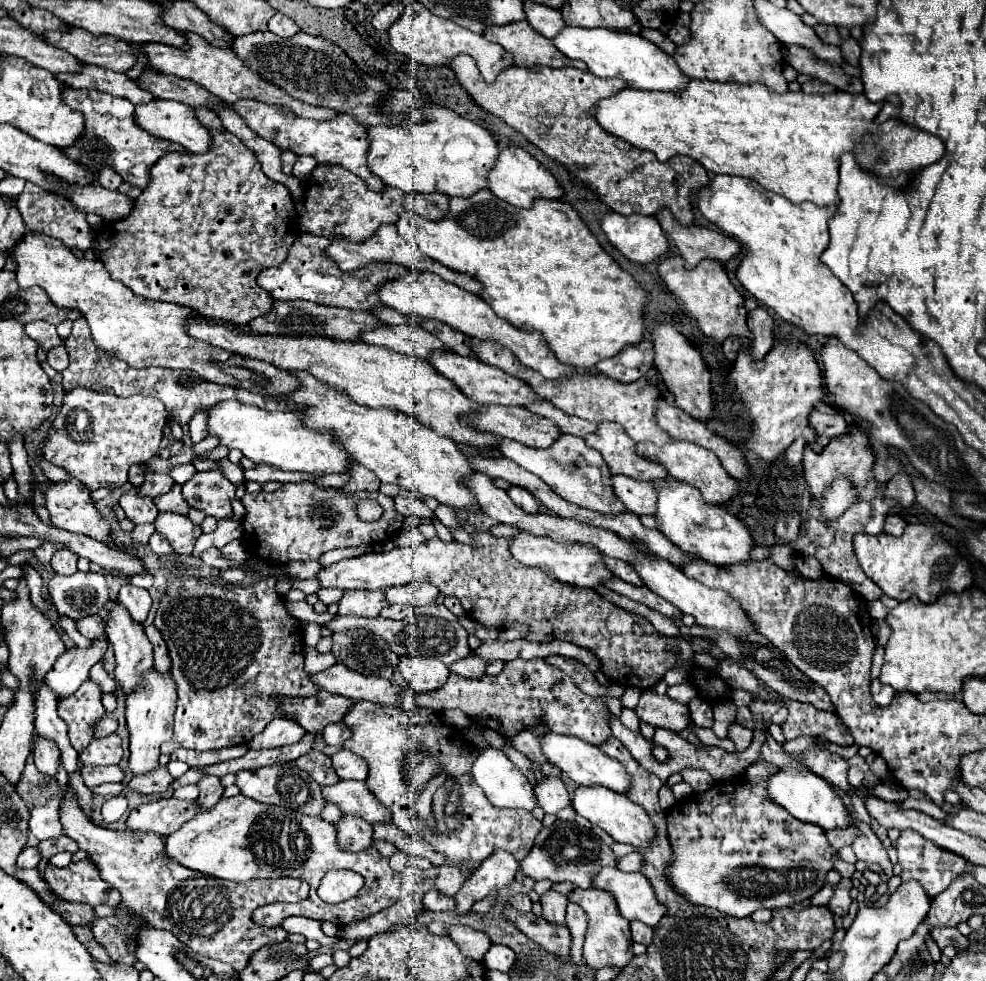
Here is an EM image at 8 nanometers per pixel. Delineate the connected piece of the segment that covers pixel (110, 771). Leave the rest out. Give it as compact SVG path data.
M82 766L80 774L88 788L94 788L104 782L122 782L124 778L120 766Z

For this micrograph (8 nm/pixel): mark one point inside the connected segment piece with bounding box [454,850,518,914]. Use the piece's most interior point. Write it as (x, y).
(497, 872)

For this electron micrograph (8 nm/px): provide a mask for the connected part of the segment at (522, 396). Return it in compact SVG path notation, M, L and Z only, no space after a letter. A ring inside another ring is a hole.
M434 350L428 358L428 364L432 364L432 368L436 368L436 372L440 372L442 376L446 376L450 382L454 382L470 400L478 402L478 404L504 404L504 406L528 406L534 400L540 400L536 396L536 392L524 384L522 380L494 368L488 366L484 362L480 362L478 358L470 358L470 356L460 356L454 352L442 352L442 350Z

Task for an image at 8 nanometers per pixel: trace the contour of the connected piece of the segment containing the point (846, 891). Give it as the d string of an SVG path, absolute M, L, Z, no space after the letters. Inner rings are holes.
M842 878L840 884L834 888L834 896L832 900L828 902L828 908L836 914L846 914L848 912L848 906L852 904L852 898L850 898L850 888L852 888L852 882L850 878Z

